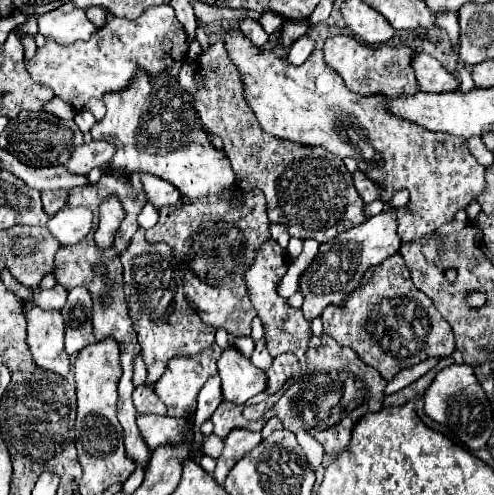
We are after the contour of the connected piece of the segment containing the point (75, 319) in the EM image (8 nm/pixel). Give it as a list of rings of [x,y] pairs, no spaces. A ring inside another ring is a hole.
[[[85,287],[71,289],[67,303],[61,309],[61,315],[65,319],[65,351],[69,355],[79,353],[79,349],[95,341],[91,327],[91,313],[93,313],[93,301],[89,297],[89,291]]]

